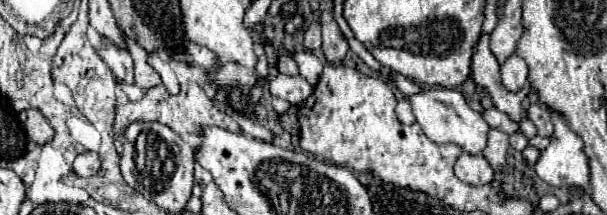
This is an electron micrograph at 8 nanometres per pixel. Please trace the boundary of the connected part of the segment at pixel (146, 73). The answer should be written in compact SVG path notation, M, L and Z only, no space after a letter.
M126 38L126 42L128 42L128 52L132 54L132 58L134 58L134 70L136 70L136 84L140 86L140 88L152 88L152 86L160 86L162 84L162 80L160 80L160 74L146 62L146 50L144 48L140 48L134 40L128 40Z

